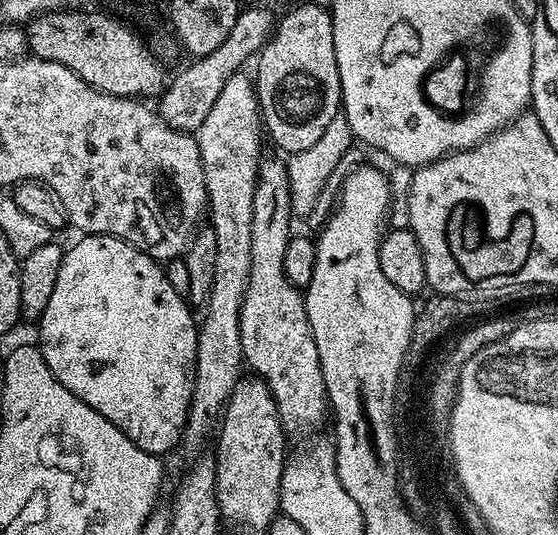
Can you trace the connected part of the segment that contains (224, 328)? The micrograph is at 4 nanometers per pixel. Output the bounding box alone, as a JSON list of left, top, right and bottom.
[181,71,261,454]

